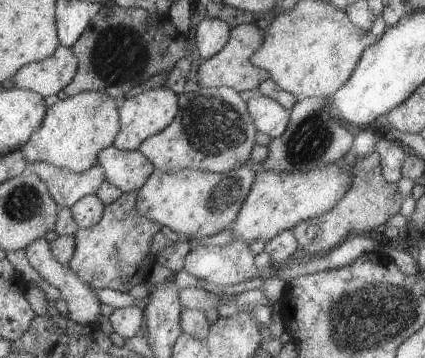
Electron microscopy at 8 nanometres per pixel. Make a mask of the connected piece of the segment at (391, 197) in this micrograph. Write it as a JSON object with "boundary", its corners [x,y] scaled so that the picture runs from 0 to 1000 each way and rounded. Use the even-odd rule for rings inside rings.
{"boundary":[[[880,422],[856,441],[838,439],[826,480],[826,517],[805,553],[772,592],[696,623],[689,640],[699,687],[736,715],[767,709],[791,693],[819,651],[866,654],[878,637],[939,595],[948,547],[932,511],[908,508],[896,483],[892,430]]]}

